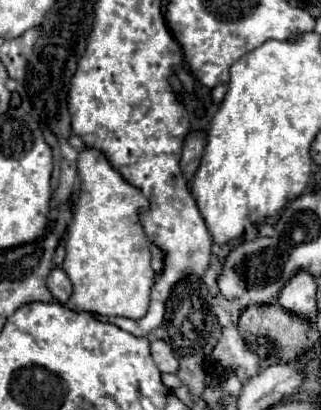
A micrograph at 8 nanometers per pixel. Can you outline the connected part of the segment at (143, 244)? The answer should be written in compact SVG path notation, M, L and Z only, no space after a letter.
M83 147L79 151L77 165L79 165L77 205L73 213L73 223L67 229L67 237L65 237L67 255L63 261L63 269L73 283L73 295L65 305L73 311L89 311L89 313L97 313L103 317L121 315L129 319L141 319L147 313L151 287L155 283L155 273L151 269L149 239L139 223L139 211L147 209L149 203L137 187L127 183L119 175L119 171L111 167L103 151Z

